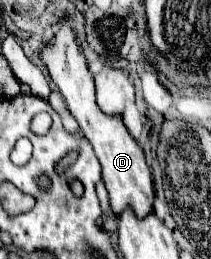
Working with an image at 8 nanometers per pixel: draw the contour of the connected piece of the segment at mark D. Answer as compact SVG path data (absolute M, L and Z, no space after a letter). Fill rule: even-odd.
M64 20L62 28L58 28L58 32L44 44L44 48L40 50L40 60L48 68L52 82L58 86L60 94L68 104L68 110L78 120L84 136L88 138L96 152L96 158L100 160L102 178L110 194L110 206L114 214L120 214L124 208L130 206L138 216L146 216L152 210L154 190L152 174L146 164L144 152L138 146L138 142L130 136L128 128L122 122L122 116L108 116L98 108L94 96L94 78L88 70L86 58L76 40L76 32L68 20Z

